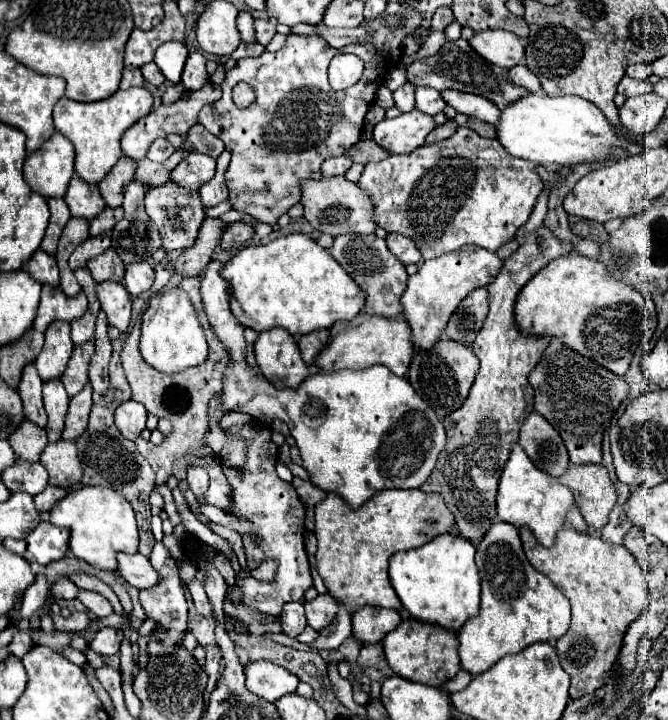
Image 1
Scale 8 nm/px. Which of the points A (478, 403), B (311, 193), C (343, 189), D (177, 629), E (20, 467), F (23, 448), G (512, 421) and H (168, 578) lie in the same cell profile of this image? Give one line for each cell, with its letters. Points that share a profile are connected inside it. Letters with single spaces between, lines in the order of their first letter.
A G
B C
D H
E
F

